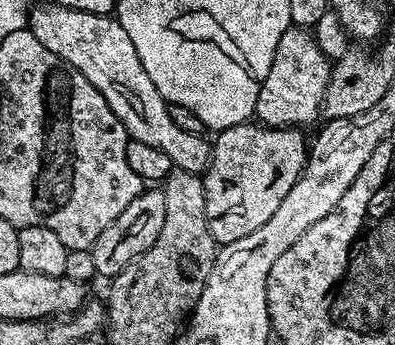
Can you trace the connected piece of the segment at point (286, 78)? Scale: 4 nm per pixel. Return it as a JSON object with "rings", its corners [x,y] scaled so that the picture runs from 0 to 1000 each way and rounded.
{"rings":[[[744,75],[727,81],[722,99],[711,99],[711,122],[701,122],[691,191],[681,191],[681,214],[661,249],[661,272],[651,272],[643,345],[681,371],[757,371],[782,357],[795,336],[810,333],[841,194],[841,177],[828,171],[785,90]]]}

